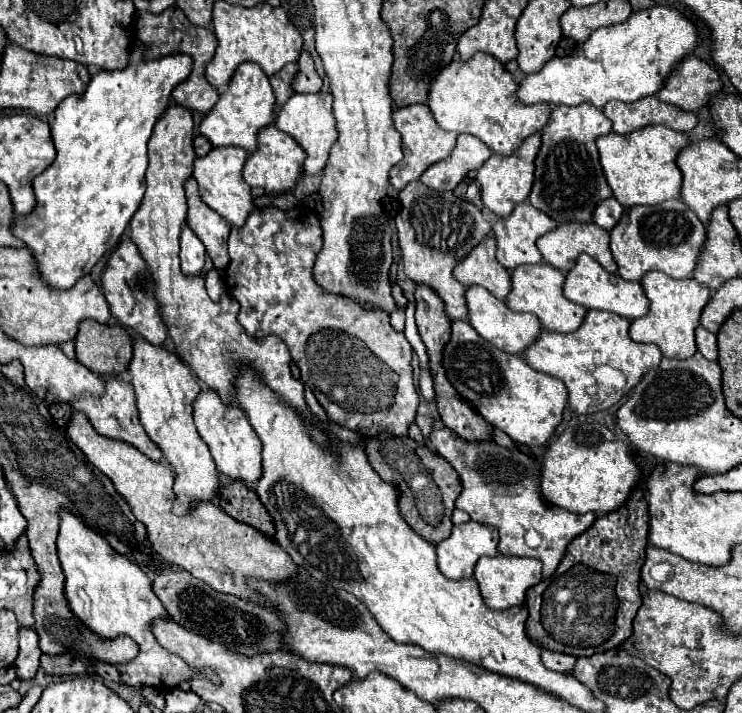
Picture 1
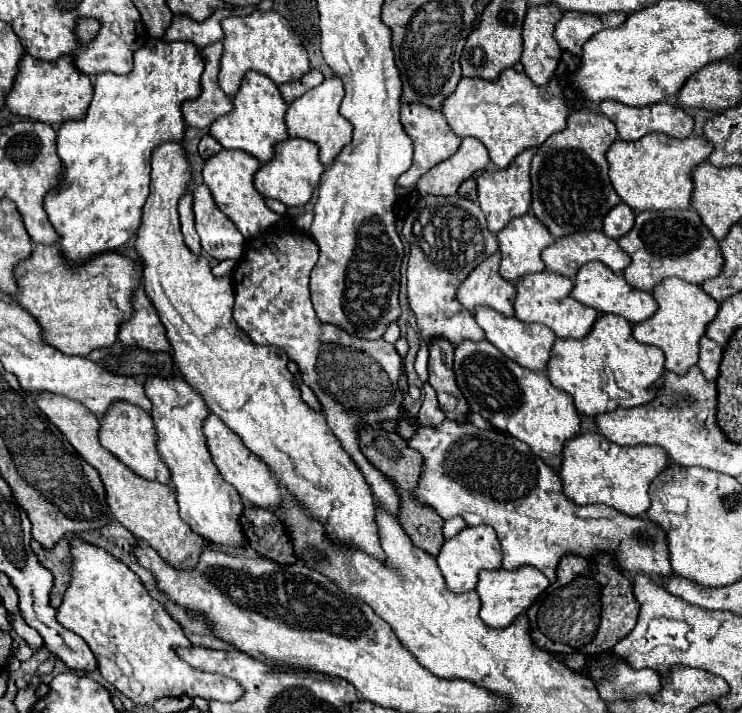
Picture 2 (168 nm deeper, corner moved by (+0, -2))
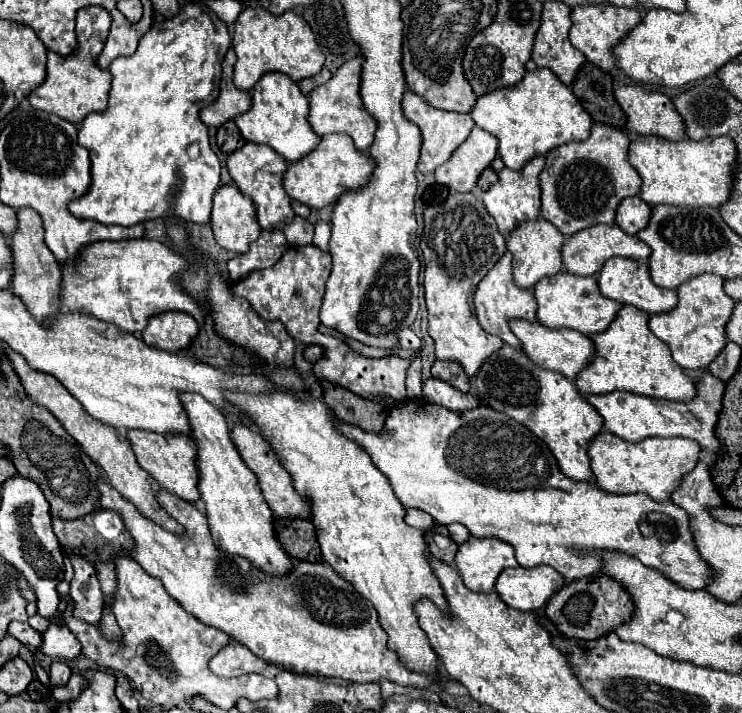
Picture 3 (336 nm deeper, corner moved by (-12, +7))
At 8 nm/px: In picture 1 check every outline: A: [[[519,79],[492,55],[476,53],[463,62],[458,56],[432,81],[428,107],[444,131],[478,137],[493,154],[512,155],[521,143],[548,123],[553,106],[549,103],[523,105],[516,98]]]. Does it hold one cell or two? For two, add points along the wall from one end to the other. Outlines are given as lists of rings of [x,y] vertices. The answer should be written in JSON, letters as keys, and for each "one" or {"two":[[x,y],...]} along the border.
{"A":"one"}

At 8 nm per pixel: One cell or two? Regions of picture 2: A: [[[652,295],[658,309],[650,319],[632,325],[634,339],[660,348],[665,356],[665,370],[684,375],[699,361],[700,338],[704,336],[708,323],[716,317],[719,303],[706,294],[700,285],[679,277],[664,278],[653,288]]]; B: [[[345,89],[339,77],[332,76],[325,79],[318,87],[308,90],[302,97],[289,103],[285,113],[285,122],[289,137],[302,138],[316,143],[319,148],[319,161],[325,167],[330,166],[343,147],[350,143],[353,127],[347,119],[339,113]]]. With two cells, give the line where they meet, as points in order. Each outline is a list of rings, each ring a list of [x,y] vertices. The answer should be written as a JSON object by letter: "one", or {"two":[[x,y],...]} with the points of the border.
{"A":"one","B":"one"}

